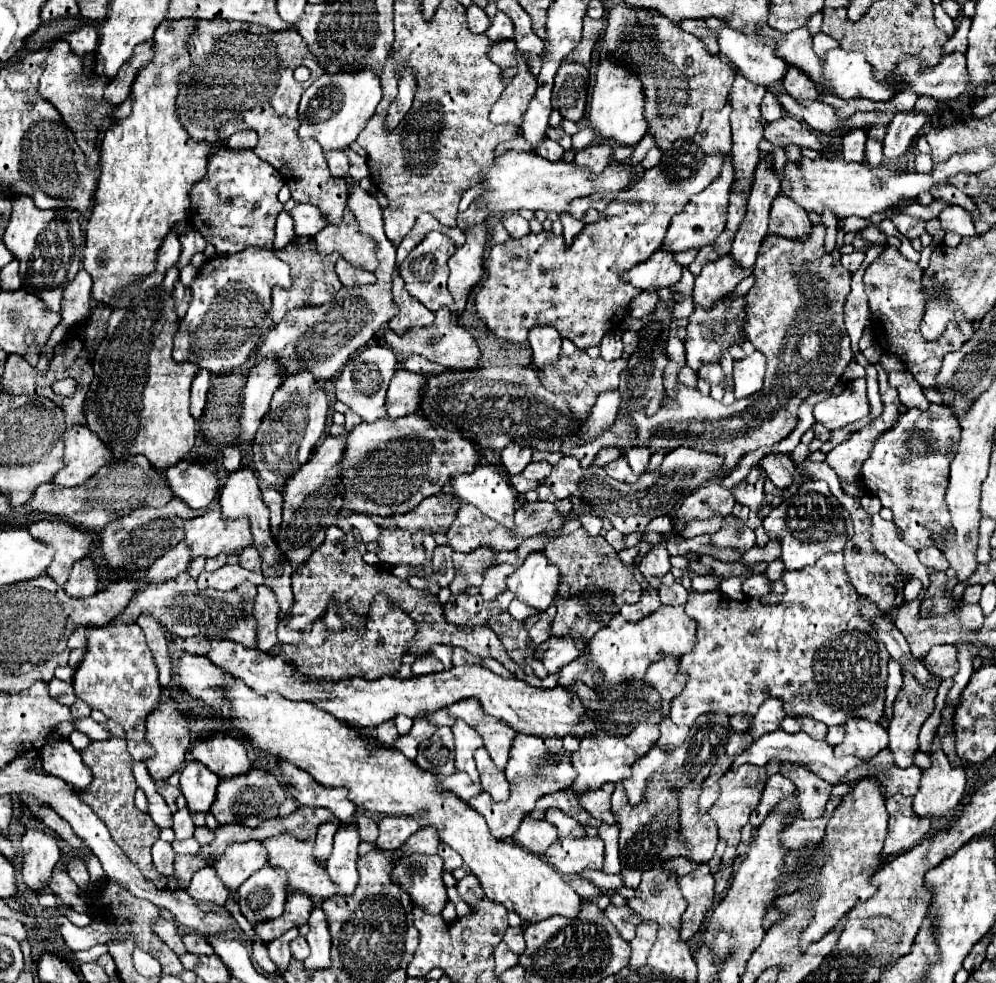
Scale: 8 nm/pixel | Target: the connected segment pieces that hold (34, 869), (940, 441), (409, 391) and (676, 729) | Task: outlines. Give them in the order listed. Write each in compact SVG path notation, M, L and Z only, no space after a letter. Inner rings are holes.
M26 829L22 835L22 877L24 883L40 891L48 885L50 873L60 859L60 849L54 835L48 835L42 829Z
M932 403L926 411L908 409L896 425L880 433L872 445L868 461L862 465L862 479L866 493L880 499L882 507L890 507L900 539L922 549L936 545L940 531L950 525L944 493L948 487L948 465L954 459L960 441L960 425L946 405Z
M398 369L388 387L386 415L390 419L398 419L398 417L406 417L414 413L418 409L418 401L420 401L424 383L426 383L424 375Z
M664 717L664 721L660 723L660 739L656 741L656 747L664 749L666 753L672 753L678 745L682 745L688 731L690 731L690 727L674 725L670 717Z

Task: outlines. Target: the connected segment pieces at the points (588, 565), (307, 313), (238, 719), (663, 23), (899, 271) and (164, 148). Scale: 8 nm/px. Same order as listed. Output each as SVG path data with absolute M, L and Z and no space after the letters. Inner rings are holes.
M584 529L566 537L550 539L544 547L544 557L560 569L560 585L554 597L556 617L550 627L550 637L572 635L582 649L598 629L606 627L614 615L618 615L624 603L636 603L642 595L632 571L620 561L614 547L602 537L590 537Z
M358 185L350 191L348 207L356 215L360 233L372 237L376 243L376 255L379 261L378 269L374 271L376 283L364 287L342 287L334 295L334 301L328 305L288 311L286 317L268 331L262 345L256 349L254 365L264 361L272 353L278 369L282 369L284 365L282 369L284 379L290 377L290 373L310 369L316 381L328 381L342 371L342 367L348 363L354 351L368 345L374 339L374 335L398 313L398 307L392 303L392 293L390 293L392 273L396 269L396 249L384 235L382 209L378 207L376 199L370 193L362 191Z
M236 681L234 685L226 685L222 689L222 701L226 705L230 705L232 717L224 719L218 715L218 709L212 709L212 707L200 707L198 713L196 711L184 713L184 717L190 725L192 737L200 737L204 733L218 733L218 731L238 733L242 739L246 737L254 749L262 751L264 755L294 763L298 769L310 773L320 785L348 789L348 797L350 797L350 801L356 803L356 807L362 807L368 811L378 811L384 815L410 815L410 817L418 819L420 825L434 825L440 833L440 841L450 845L454 851L458 851L462 855L464 863L478 877L486 897L494 903L504 905L508 911L518 913L520 919L530 923L530 925L544 921L548 917L554 917L554 915L562 915L562 917L570 917L570 919L580 915L580 911L582 911L580 897L576 895L572 885L558 871L554 871L554 867L548 865L548 861L544 857L522 849L514 841L500 841L500 839L492 837L490 829L488 829L488 825L480 813L476 813L468 803L458 799L454 793L438 791L436 775L418 769L418 765L412 763L408 757L404 757L400 751L388 749L382 743L378 745L378 749L372 749L370 741L366 741L366 739L370 739L370 737L376 739L374 729L358 729L356 731L348 723L338 721L334 715L318 709L312 703L290 701L278 693L258 695L250 687L242 685L242 681ZM420 809L424 809L426 813L420 815Z
M618 3L608 9L608 29L600 43L600 57L610 57L638 77L644 89L648 133L656 145L668 149L676 139L692 137L698 129L702 111L718 111L728 103L734 69L718 55L710 55L702 41L652 9L628 7Z
M886 247L868 267L864 273L864 291L868 295L870 313L872 313L872 331L876 333L876 343L882 351L894 353L902 357L908 371L914 375L914 379L922 387L934 387L936 375L940 373L942 359L946 353L956 351L972 339L974 325L968 323L960 313L958 317L948 325L946 333L940 341L928 343L920 335L920 321L924 317L924 289L922 289L922 269L908 261L896 247Z
M178 19L178 21L162 21L154 33L154 57L148 65L144 65L138 75L136 75L136 81L132 85L132 113L122 119L122 121L116 121L114 125L110 125L110 129L106 131L104 139L102 139L102 147L100 147L100 179L98 179L98 187L96 187L96 195L94 195L94 209L92 209L92 215L88 219L88 225L86 225L86 249L84 249L84 259L82 259L82 265L84 269L90 273L94 285L92 285L92 299L96 301L112 301L112 295L130 285L136 277L144 277L144 275L150 275L152 269L154 269L154 263L156 263L156 251L158 247L162 245L162 239L170 233L172 225L180 219L186 219L186 213L188 213L188 205L190 205L190 199L188 199L188 191L192 189L192 185L196 181L200 181L204 175L206 175L206 165L208 165L208 157L210 157L210 149L212 145L208 141L194 141L184 125L180 123L180 117L178 117L178 109L176 109L176 97L178 97L178 91L182 87L180 83L180 73L186 73L192 65L192 59L190 59L190 53L188 53L188 39L196 33L196 23L198 19Z

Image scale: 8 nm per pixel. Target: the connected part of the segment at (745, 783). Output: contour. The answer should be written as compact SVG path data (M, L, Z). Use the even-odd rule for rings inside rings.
M742 765L742 767L738 767L738 769L730 769L726 775L722 775L722 777L718 779L720 797L718 797L718 801L712 805L712 809L708 811L708 815L716 821L720 839L726 841L726 853L724 853L724 857L722 857L722 865L726 865L726 867L734 865L734 861L736 861L736 845L740 843L740 829L748 823L750 813L752 813L754 807L758 805L766 779L768 779L766 767L756 767L756 765Z

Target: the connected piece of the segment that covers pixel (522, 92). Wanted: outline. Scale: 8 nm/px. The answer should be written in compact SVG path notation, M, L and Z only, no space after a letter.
M516 51L516 69L518 75L508 81L502 97L490 111L492 123L522 123L522 113L526 111L526 105L534 93L534 75L530 73L528 53Z

